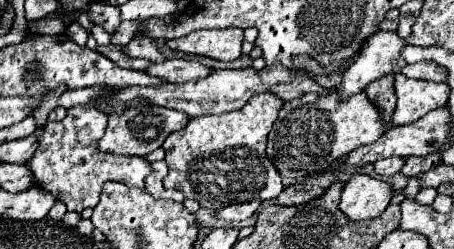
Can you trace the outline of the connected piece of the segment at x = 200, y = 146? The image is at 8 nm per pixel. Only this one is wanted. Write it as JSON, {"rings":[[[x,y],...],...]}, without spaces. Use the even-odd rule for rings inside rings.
{"rings":[[[262,92],[256,94],[248,106],[236,112],[192,118],[186,128],[172,132],[162,144],[162,148],[166,150],[164,160],[168,164],[168,176],[164,178],[164,188],[176,188],[186,198],[194,198],[200,206],[210,210],[224,208],[224,204],[236,204],[236,202],[274,200],[284,190],[284,186],[280,174],[276,172],[274,164],[268,160],[264,148],[266,148],[266,136],[272,130],[272,124],[276,122],[282,106],[284,106],[282,98],[274,96],[272,92]]]}

